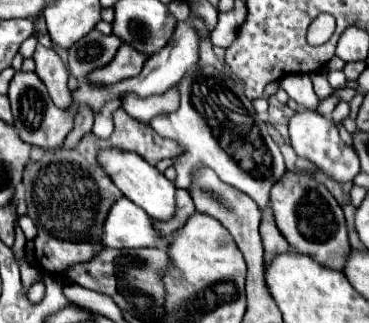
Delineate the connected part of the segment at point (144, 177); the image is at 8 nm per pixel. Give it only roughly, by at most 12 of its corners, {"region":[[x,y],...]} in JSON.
{"region":[[104,149],[98,163],[156,221],[176,215],[176,187],[140,155]]}

